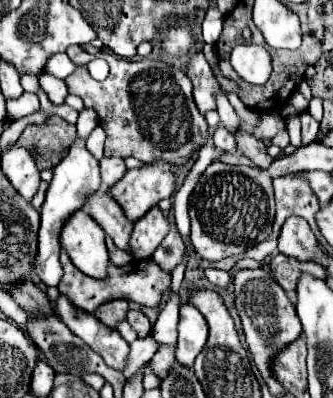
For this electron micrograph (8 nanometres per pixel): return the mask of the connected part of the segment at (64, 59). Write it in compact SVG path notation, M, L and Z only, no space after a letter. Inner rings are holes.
M65 52L53 54L53 56L47 60L45 68L43 68L45 74L51 74L51 76L55 76L55 78L67 78L73 70L75 70L75 64L69 60L69 56L67 56Z

